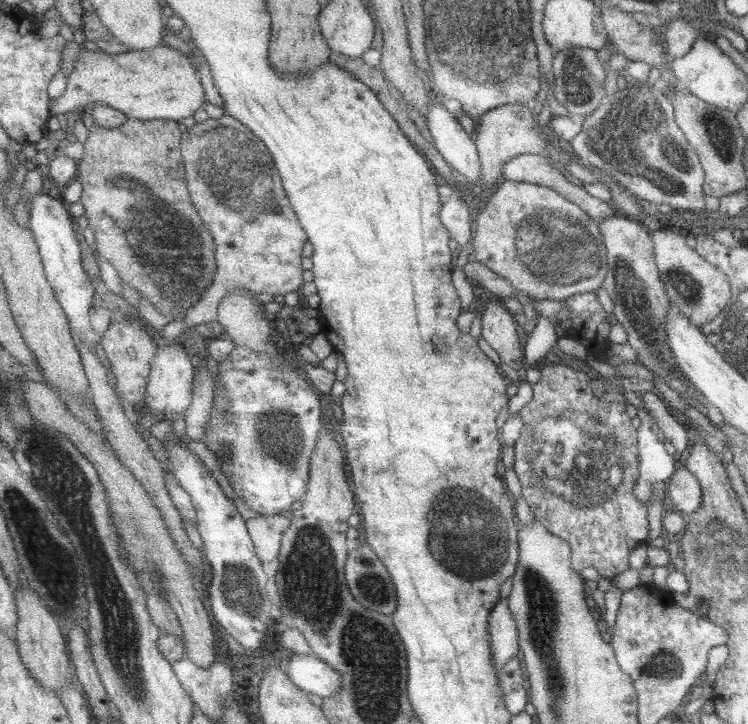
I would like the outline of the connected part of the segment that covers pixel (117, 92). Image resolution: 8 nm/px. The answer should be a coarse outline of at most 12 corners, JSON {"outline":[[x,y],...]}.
{"outline":[[163,45],[80,50],[53,119],[91,102],[181,121],[207,101],[196,65]]}

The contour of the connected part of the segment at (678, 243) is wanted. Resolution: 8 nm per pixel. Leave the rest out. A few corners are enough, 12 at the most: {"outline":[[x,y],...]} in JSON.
{"outline":[[687,232],[650,238],[674,310],[697,328],[732,295],[725,276],[687,246]]}

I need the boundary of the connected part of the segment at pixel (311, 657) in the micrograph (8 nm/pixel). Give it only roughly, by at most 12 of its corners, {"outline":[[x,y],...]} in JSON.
{"outline":[[315,654],[283,665],[299,688],[322,699],[341,690],[343,674]]}

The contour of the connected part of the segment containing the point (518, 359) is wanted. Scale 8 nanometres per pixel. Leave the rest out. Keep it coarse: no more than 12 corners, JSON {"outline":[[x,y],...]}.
{"outline":[[497,302],[483,310],[482,337],[521,377],[529,368],[513,314]]}

